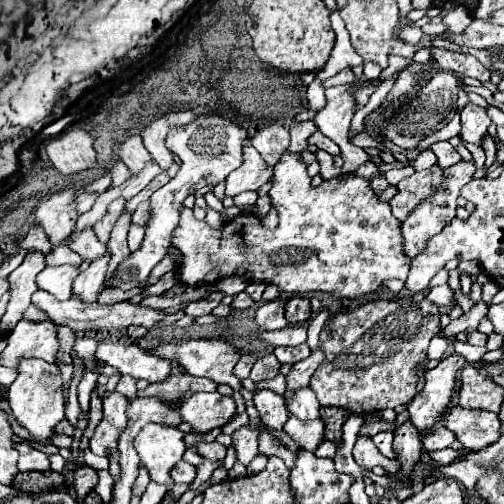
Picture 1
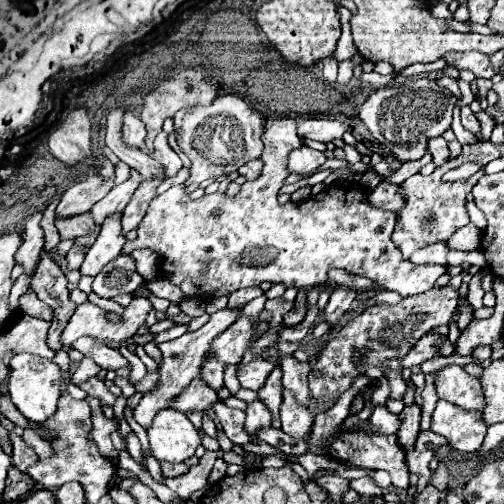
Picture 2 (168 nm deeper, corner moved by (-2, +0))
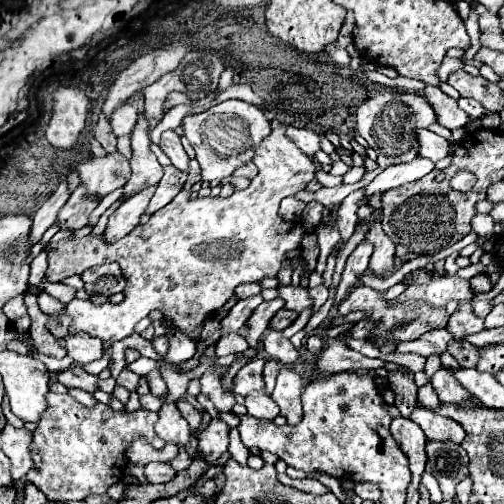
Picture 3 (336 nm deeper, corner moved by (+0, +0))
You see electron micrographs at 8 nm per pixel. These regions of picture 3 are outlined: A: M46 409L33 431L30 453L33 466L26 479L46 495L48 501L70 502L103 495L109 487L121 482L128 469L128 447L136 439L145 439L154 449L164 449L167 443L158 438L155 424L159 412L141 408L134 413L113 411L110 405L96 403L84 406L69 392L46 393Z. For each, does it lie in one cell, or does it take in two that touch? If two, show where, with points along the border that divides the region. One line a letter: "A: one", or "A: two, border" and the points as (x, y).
A: one

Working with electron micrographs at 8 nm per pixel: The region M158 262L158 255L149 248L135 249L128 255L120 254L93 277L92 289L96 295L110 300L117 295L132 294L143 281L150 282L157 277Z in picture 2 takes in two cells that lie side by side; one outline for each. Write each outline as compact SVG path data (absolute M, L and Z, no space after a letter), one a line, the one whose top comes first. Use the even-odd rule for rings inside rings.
M149 248L135 249L129 253L136 260L137 270L146 282L150 282L154 277L157 277L158 270L156 269L159 262L158 255Z
M120 254L107 263L93 279L94 293L110 300L117 295L134 293L144 281L137 270L136 260L129 254Z

